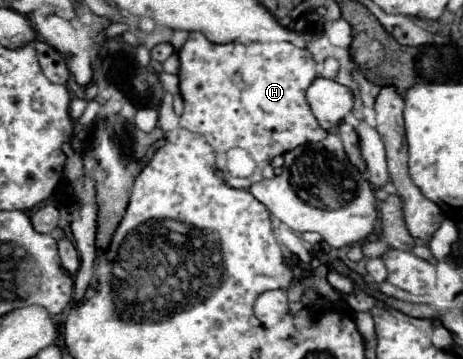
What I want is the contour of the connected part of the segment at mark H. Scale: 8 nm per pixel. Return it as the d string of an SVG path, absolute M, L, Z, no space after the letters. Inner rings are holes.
M192 32L186 44L178 52L180 56L180 94L184 98L184 114L180 116L180 126L200 134L208 146L214 150L216 160L230 148L240 146L252 154L258 164L258 172L250 182L260 178L260 170L270 164L274 157L283 155L302 144L312 144L324 140L328 134L322 130L310 112L304 98L306 88L316 78L316 62L310 52L296 48L290 42L250 42L250 44L214 44L202 36L202 32Z

